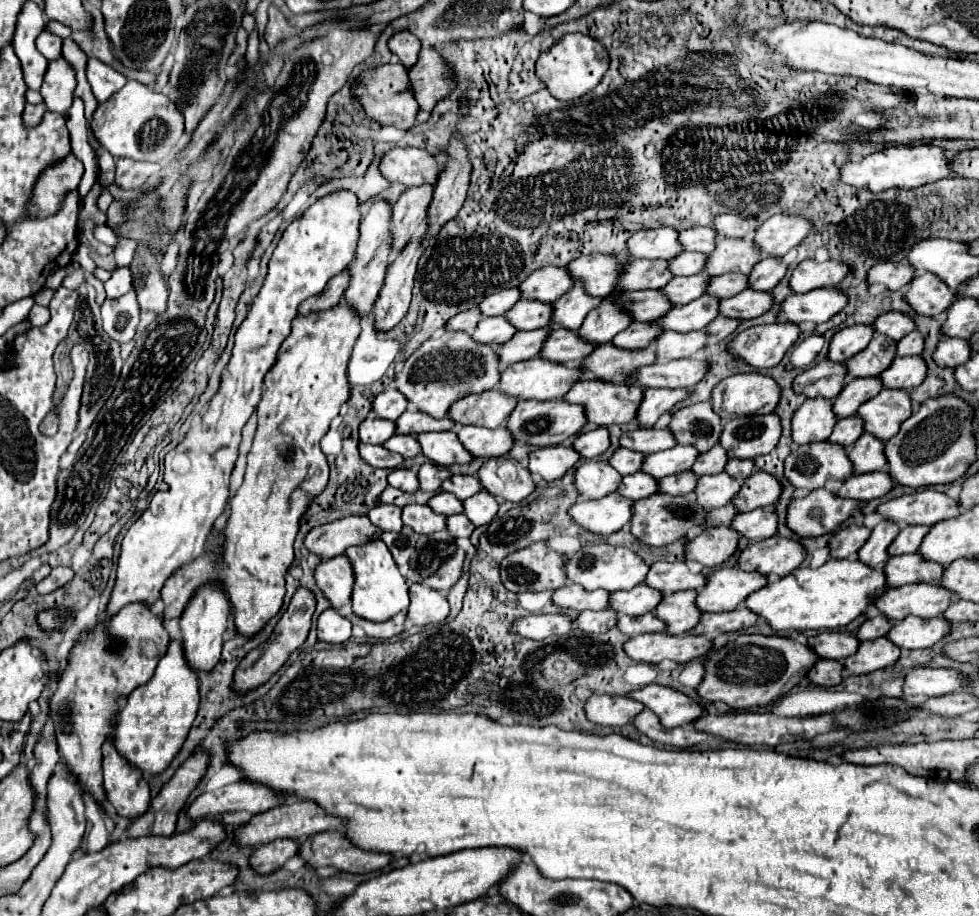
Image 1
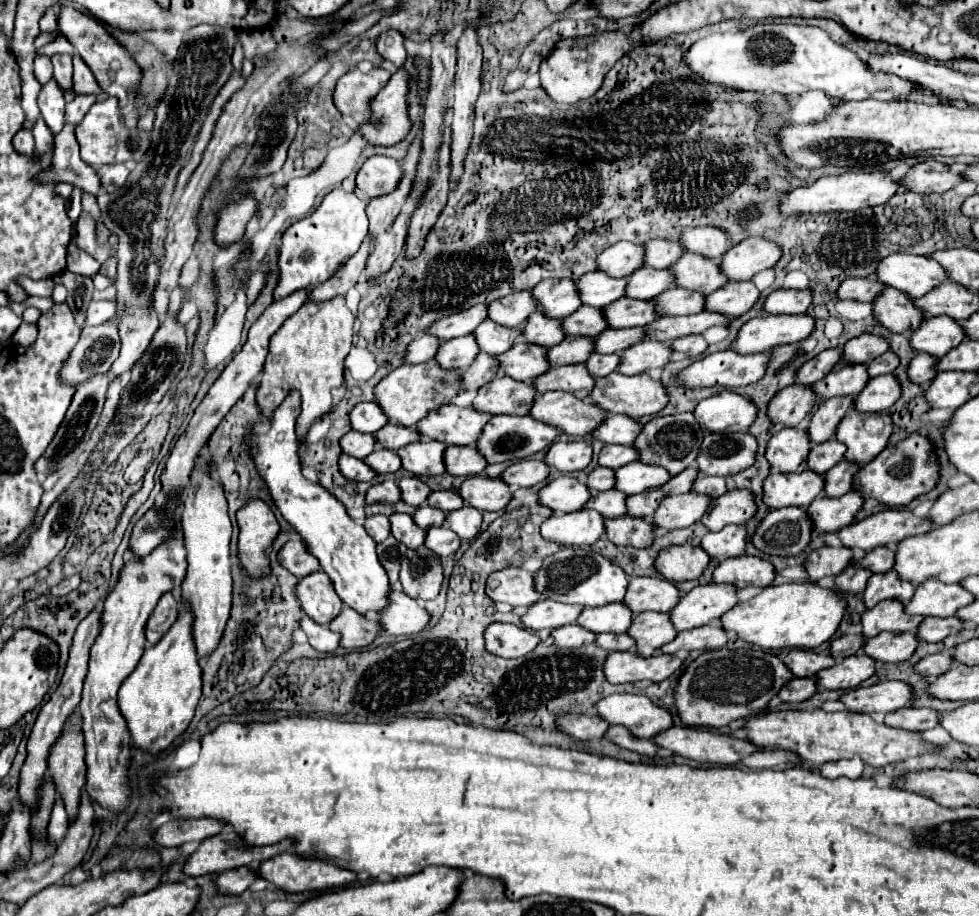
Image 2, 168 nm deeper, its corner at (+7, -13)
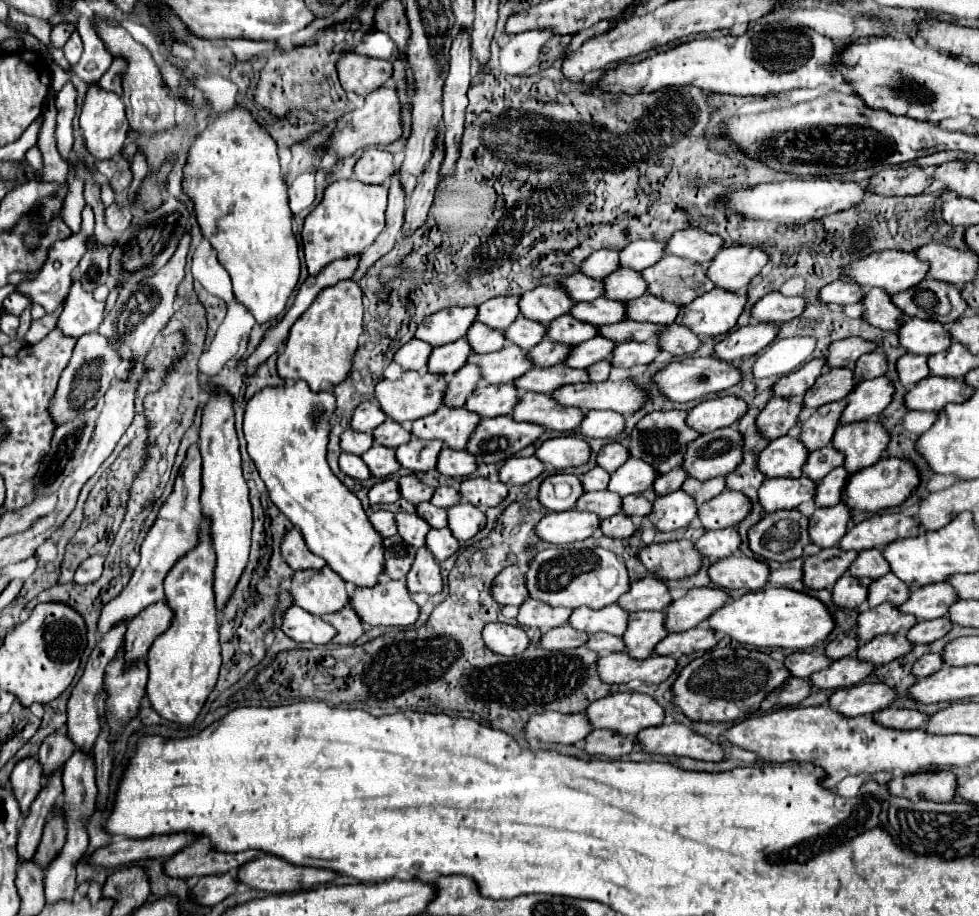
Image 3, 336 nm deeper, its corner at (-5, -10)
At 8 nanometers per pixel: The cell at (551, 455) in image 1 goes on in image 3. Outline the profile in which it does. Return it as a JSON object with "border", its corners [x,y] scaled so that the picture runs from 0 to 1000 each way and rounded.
{"border":[[[523,499],[511,512],[511,525],[519,532],[535,529],[554,519],[556,505],[550,499]]]}

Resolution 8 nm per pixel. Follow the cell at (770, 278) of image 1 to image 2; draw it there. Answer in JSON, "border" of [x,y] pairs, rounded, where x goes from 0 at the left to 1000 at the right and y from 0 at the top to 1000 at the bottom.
{"border":[[[768,306],[744,308],[735,317],[729,317],[727,321],[721,323],[719,338],[740,343],[744,347],[754,347],[770,334],[774,323],[776,317],[770,312]]]}

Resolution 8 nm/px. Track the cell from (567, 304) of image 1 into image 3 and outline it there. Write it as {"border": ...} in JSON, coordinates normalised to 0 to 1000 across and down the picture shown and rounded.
{"border":[[[533,344],[527,348],[527,353],[523,353],[523,357],[517,359],[517,370],[521,374],[531,377],[535,383],[541,383],[543,379],[547,379],[560,364],[560,355],[547,353],[543,348],[535,348]]]}

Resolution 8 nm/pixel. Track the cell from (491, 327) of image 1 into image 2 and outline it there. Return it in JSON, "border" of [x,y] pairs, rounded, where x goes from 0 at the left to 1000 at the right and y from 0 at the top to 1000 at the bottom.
{"border":[[[482,365],[462,369],[462,373],[449,376],[449,382],[445,384],[443,393],[449,395],[449,400],[462,404],[462,402],[476,402],[482,397],[486,386],[490,384],[486,371]]]}

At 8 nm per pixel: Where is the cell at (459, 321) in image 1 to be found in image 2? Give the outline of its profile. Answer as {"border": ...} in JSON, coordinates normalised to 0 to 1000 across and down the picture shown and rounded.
{"border":[[[431,365],[431,367],[423,369],[423,371],[417,376],[413,393],[415,393],[417,397],[429,397],[429,395],[437,395],[437,393],[441,393],[441,389],[445,386],[447,376],[449,376],[449,371],[447,371],[445,367]]]}

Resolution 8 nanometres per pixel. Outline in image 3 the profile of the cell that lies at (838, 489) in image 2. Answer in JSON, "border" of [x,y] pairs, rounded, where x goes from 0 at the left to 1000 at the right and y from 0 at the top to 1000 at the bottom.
{"border":[[[854,510],[852,514],[848,514],[834,532],[834,553],[850,553],[854,549],[858,549],[860,545],[860,534],[866,525],[866,514],[864,510]]]}

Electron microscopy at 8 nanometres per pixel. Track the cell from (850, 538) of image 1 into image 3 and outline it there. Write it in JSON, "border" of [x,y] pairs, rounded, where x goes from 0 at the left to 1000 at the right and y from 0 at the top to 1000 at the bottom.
{"border":[[[858,597],[838,599],[838,604],[821,612],[821,639],[827,643],[850,643],[874,608],[874,602],[860,602]]]}

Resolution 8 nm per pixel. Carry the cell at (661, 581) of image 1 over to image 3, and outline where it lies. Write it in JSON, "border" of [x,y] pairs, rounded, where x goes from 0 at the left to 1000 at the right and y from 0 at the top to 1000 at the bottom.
{"border":[[[658,630],[646,636],[641,650],[633,654],[633,663],[639,667],[678,667],[686,658],[682,641],[672,630]]]}

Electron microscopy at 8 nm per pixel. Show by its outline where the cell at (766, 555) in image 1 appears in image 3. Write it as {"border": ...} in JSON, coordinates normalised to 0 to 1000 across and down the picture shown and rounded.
{"border":[[[748,606],[744,610],[731,612],[723,621],[723,628],[727,636],[731,636],[737,643],[774,645],[784,636],[787,619],[780,612],[762,606]]]}

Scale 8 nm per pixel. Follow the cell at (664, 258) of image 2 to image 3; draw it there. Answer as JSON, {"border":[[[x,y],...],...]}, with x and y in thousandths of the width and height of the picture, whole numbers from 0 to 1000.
{"border":[[[650,263],[644,265],[641,270],[635,272],[633,276],[633,287],[635,291],[646,291],[650,296],[658,296],[660,291],[670,289],[676,278],[680,274],[678,265],[670,265],[670,263]]]}

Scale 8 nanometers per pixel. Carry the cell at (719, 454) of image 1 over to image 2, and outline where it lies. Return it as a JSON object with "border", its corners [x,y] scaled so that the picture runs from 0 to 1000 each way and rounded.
{"border":[[[705,509],[703,513],[697,513],[695,517],[686,520],[684,526],[680,526],[678,531],[674,531],[674,535],[678,535],[678,539],[701,539],[707,535],[707,526],[711,524],[713,513],[709,509]]]}

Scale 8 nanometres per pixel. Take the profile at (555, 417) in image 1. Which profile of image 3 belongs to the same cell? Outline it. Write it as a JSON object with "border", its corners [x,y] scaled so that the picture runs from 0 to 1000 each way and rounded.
{"border":[[[523,453],[492,457],[486,466],[478,492],[492,505],[511,505],[543,486],[558,468],[547,462],[529,462]]]}

